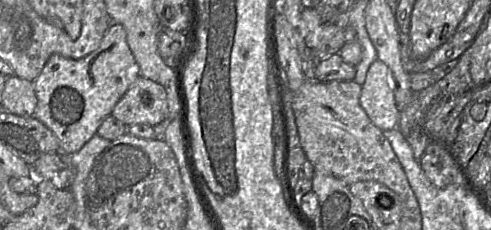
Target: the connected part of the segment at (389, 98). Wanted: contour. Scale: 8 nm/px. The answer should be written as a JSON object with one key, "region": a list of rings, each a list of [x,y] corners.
{"region":[[[375,60],[361,87],[360,105],[371,122],[382,132],[397,128],[401,111],[395,101],[394,79],[388,66]]]}

